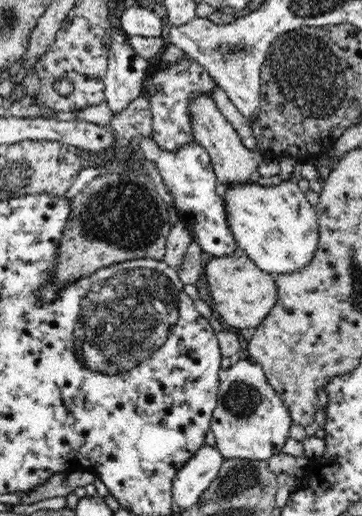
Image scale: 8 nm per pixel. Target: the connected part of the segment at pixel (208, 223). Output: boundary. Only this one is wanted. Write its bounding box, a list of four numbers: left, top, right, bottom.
[139,137,237,257]

